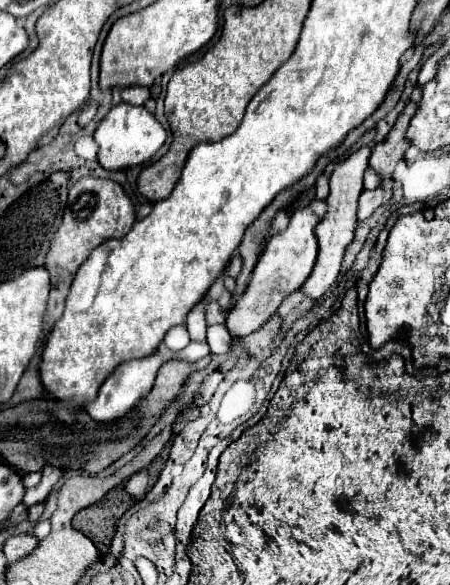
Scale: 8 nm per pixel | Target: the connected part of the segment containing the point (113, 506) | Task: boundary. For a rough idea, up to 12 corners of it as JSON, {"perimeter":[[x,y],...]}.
{"perimeter":[[125,485],[79,511],[73,527],[107,555],[117,521],[137,499]]}

